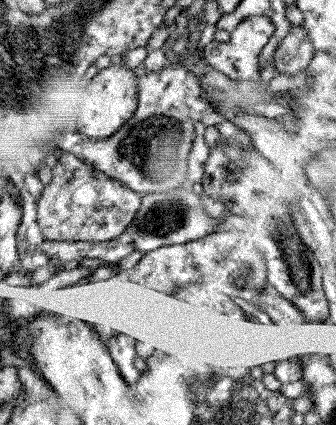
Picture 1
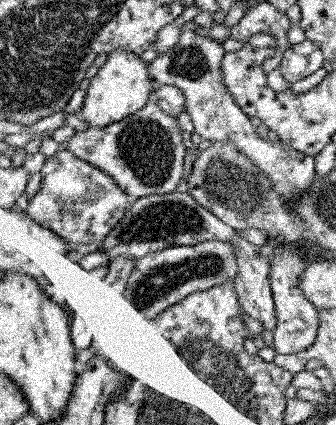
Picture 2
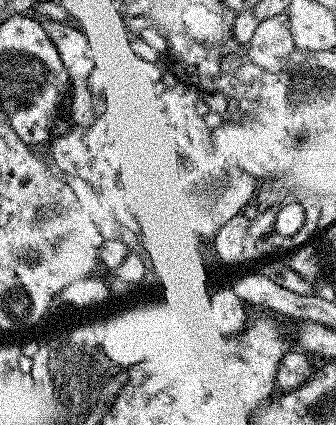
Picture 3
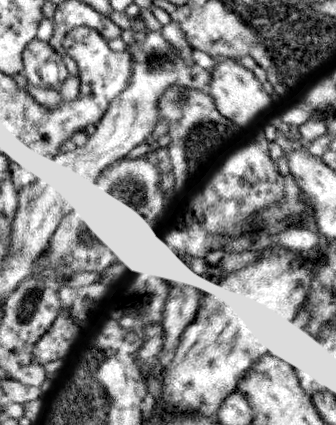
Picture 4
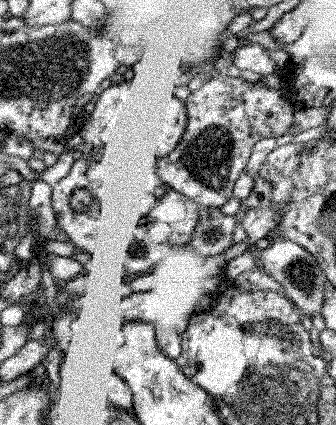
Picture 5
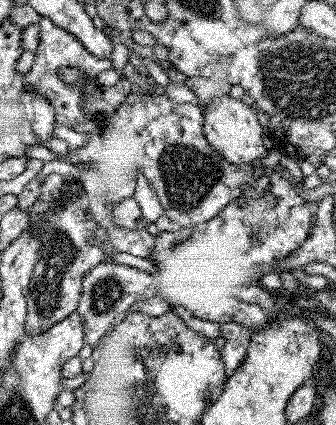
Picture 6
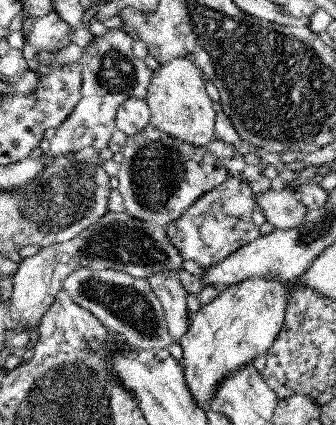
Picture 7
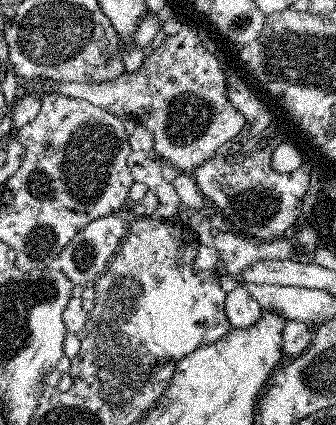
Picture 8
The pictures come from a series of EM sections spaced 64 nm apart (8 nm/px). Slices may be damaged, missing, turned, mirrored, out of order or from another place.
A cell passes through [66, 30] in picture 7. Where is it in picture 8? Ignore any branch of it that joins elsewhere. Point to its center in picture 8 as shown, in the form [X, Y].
[56, 32]

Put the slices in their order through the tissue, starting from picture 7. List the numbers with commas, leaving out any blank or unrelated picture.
7, 2, 4, 1, 6, 5, 3, 8

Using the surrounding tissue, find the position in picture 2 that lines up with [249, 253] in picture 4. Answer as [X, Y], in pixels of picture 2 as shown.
[38, 285]

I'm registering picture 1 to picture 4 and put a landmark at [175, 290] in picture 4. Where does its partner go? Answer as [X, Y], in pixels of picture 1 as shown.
[134, 275]

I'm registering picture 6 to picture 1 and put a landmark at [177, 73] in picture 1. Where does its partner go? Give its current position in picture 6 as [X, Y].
[156, 106]

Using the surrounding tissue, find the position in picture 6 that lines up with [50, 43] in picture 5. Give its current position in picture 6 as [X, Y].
[314, 59]

